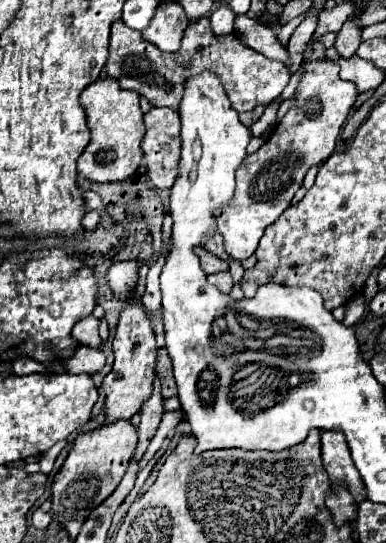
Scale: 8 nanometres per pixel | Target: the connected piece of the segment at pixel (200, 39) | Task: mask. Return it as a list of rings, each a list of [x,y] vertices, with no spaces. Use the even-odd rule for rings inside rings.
[[[206,16],[191,23],[183,36],[182,48],[168,56],[154,44],[146,42],[140,32],[132,32],[122,24],[122,20],[118,20],[112,24],[110,54],[104,70],[110,78],[118,80],[120,88],[134,90],[140,96],[148,98],[152,106],[166,106],[174,112],[180,110],[186,80],[202,72],[214,72],[218,76],[236,112],[246,112],[254,106],[270,104],[282,94],[290,80],[290,70],[282,62],[270,60],[264,54],[248,48],[238,34],[216,36]]]

